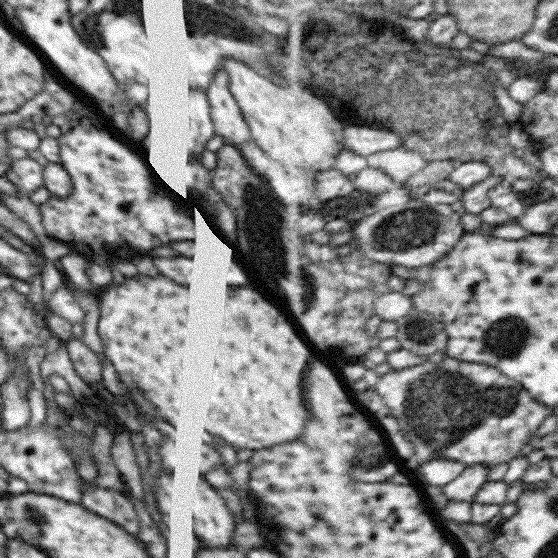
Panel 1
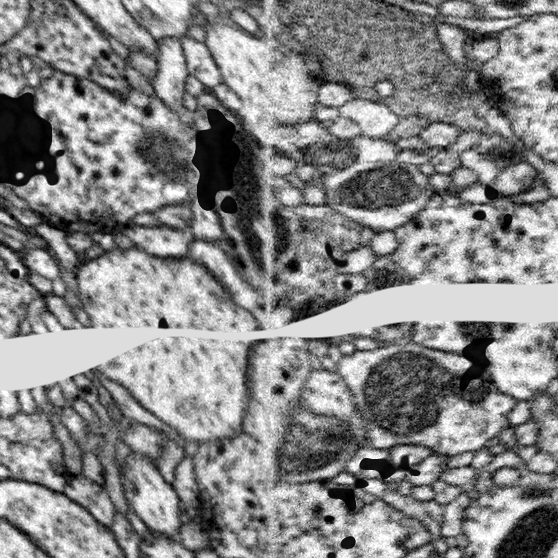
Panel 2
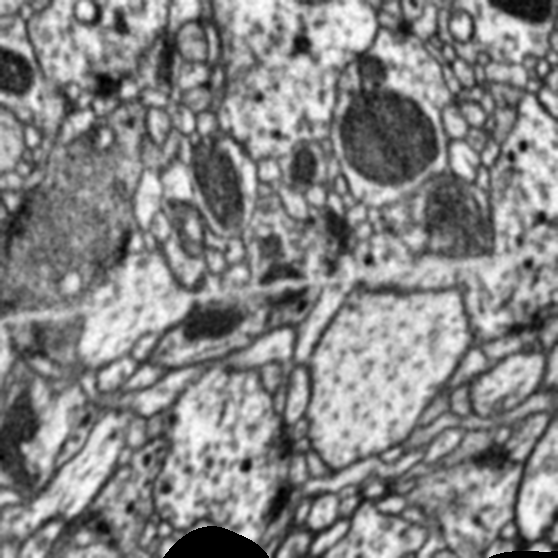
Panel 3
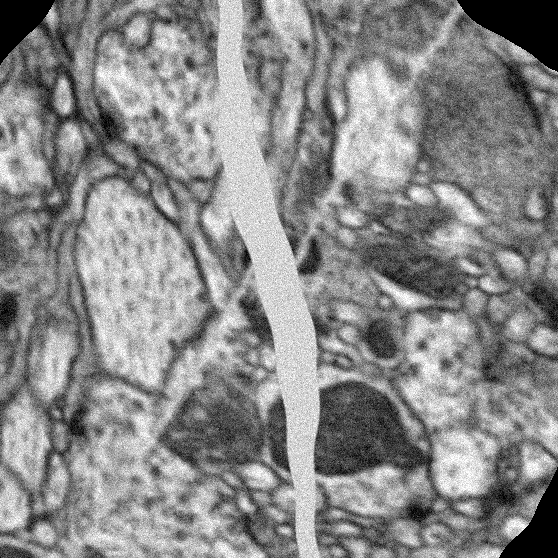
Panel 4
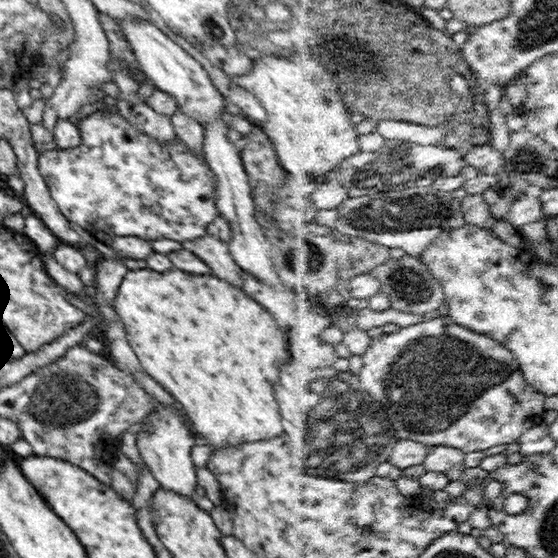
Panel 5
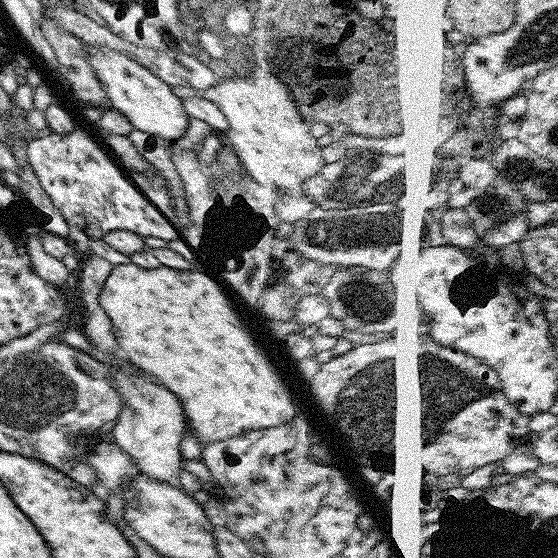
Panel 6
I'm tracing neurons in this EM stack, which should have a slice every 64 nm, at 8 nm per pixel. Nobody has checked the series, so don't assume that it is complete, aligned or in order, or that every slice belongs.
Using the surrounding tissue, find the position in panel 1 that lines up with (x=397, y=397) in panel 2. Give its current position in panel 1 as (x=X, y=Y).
(x=431, y=413)

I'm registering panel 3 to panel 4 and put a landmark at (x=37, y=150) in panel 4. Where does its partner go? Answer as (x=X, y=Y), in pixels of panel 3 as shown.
(x=351, y=533)

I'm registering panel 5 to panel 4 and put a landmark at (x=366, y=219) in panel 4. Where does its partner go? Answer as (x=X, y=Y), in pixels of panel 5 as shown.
(x=343, y=191)

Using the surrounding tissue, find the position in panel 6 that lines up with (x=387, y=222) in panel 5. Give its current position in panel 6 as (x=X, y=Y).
(x=350, y=239)

